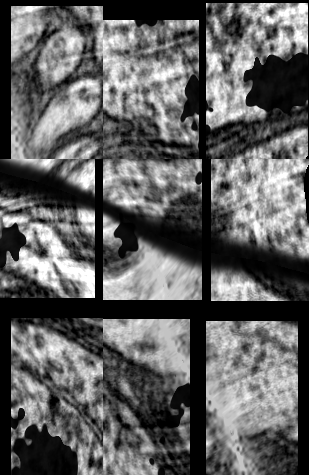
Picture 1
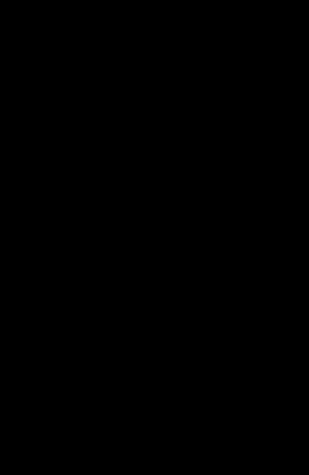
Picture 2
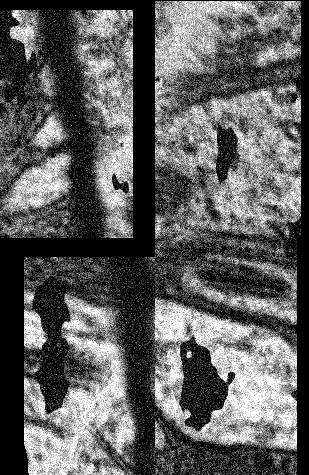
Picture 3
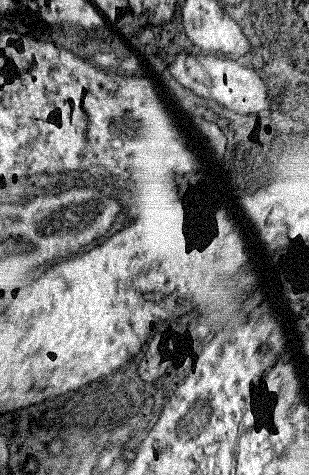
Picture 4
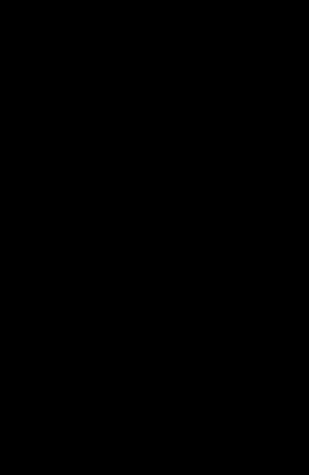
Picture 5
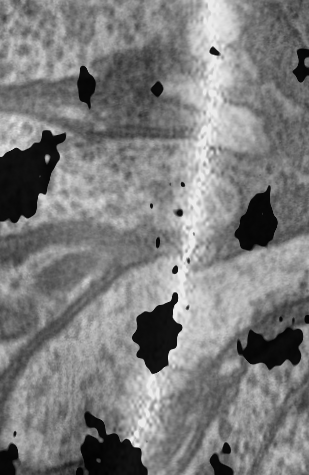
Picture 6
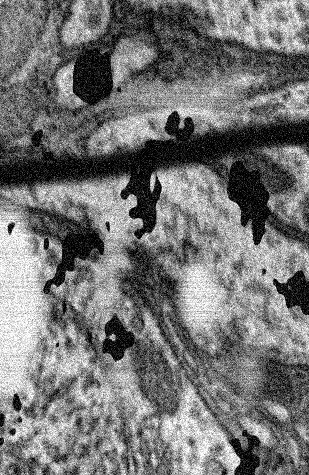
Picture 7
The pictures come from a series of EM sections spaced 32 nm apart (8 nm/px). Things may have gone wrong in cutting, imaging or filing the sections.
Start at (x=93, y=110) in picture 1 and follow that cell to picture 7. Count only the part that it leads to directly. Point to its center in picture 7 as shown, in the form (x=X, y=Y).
(x=89, y=15)

